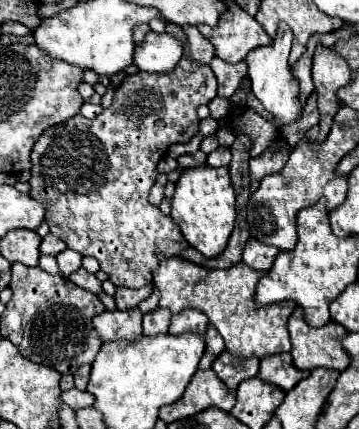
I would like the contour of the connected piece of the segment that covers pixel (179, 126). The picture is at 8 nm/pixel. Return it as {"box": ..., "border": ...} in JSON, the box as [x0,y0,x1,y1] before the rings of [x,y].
{"box":[30,23,216,287],"border":[[[166,23],[166,33],[178,37],[184,47],[182,59],[170,73],[136,73],[126,75],[114,93],[114,103],[98,117],[86,119],[82,115],[70,117],[66,123],[48,127],[32,149],[32,179],[30,197],[40,201],[46,209],[50,233],[60,237],[66,247],[80,255],[96,257],[100,271],[108,275],[116,287],[144,287],[152,283],[152,273],[158,267],[156,251],[164,255],[180,255],[188,243],[180,227],[166,217],[156,205],[148,201],[148,193],[156,183],[156,165],[166,155],[172,143],[188,143],[200,129],[196,109],[216,97],[216,75],[210,65],[200,65],[186,55],[186,35],[182,27]]]}

